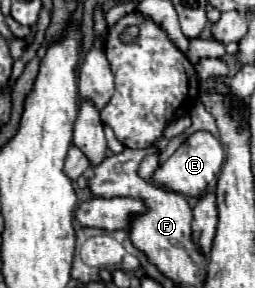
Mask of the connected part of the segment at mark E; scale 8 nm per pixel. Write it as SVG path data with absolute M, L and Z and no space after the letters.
M195 131L163 165L159 165L153 179L185 197L199 197L207 189L207 185L217 177L217 173L223 167L223 161L225 161L225 149L219 137L211 135L209 131Z

